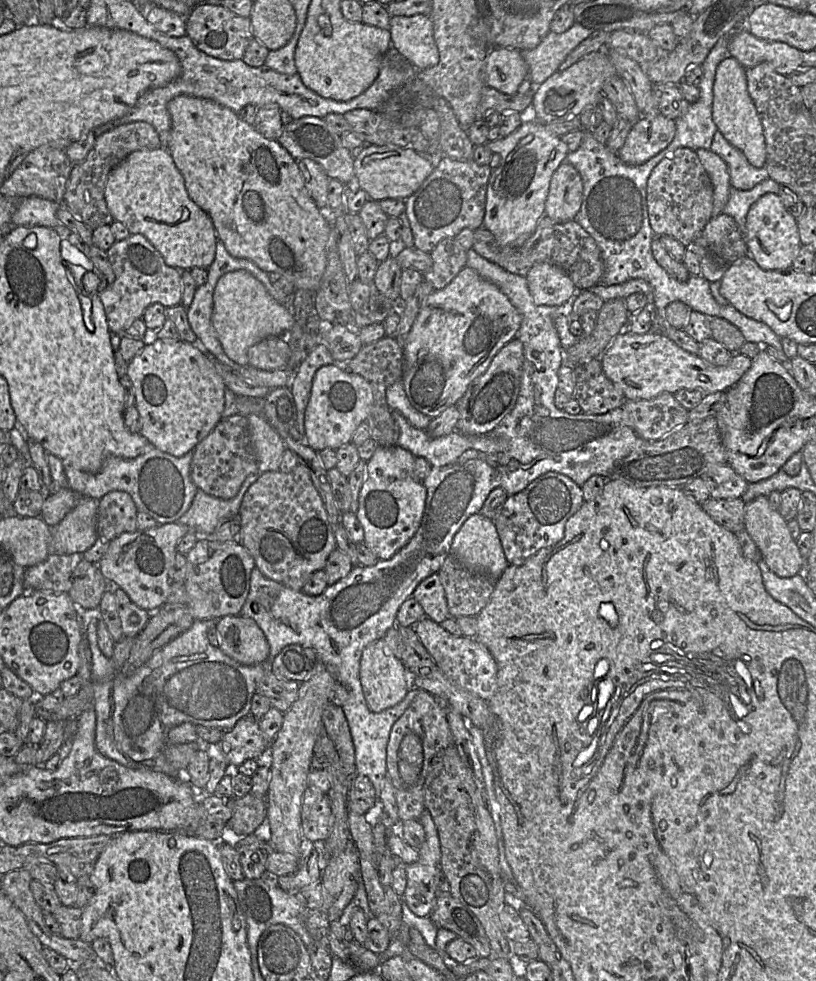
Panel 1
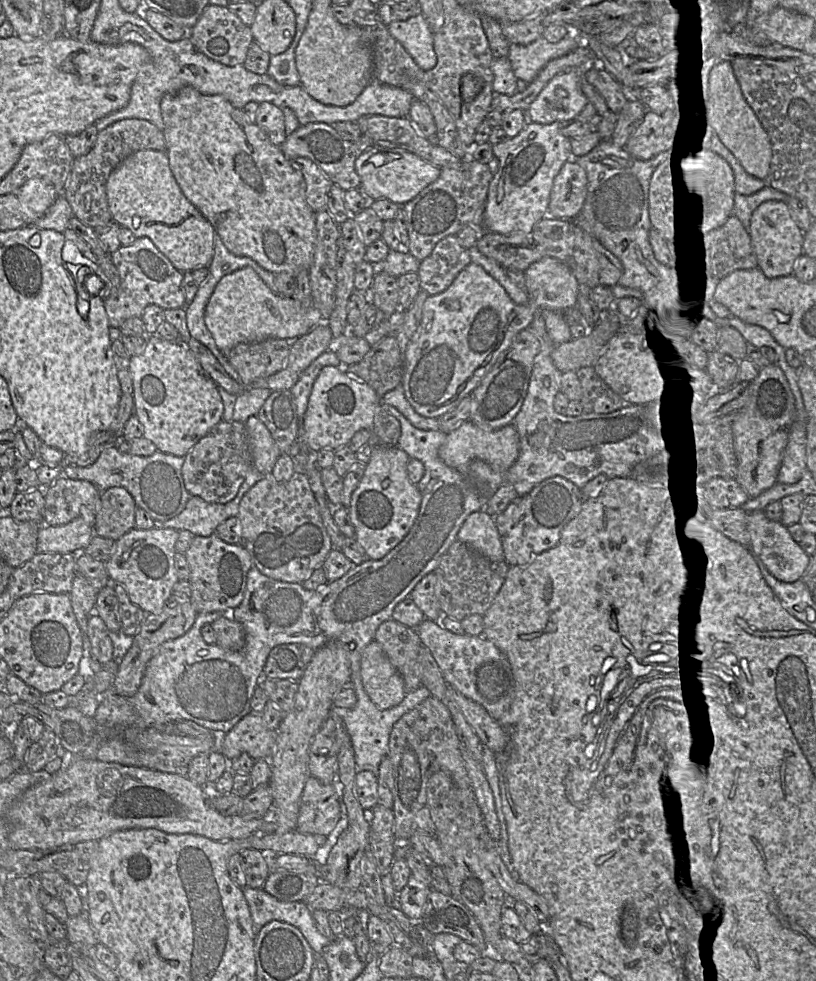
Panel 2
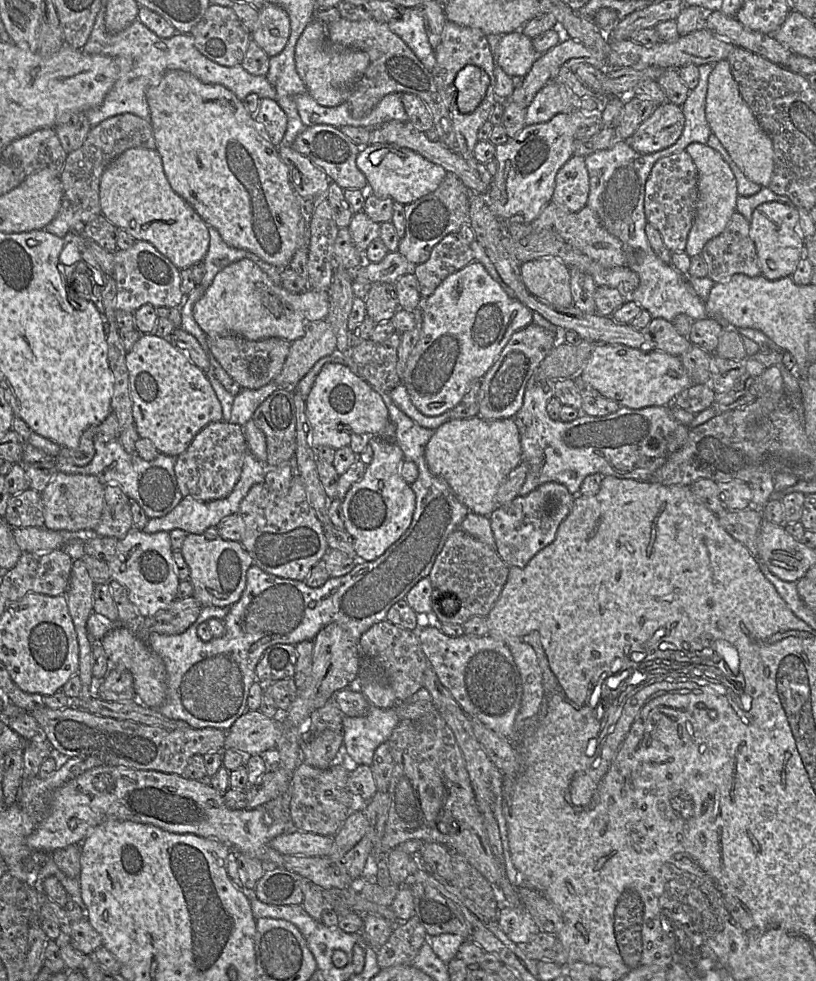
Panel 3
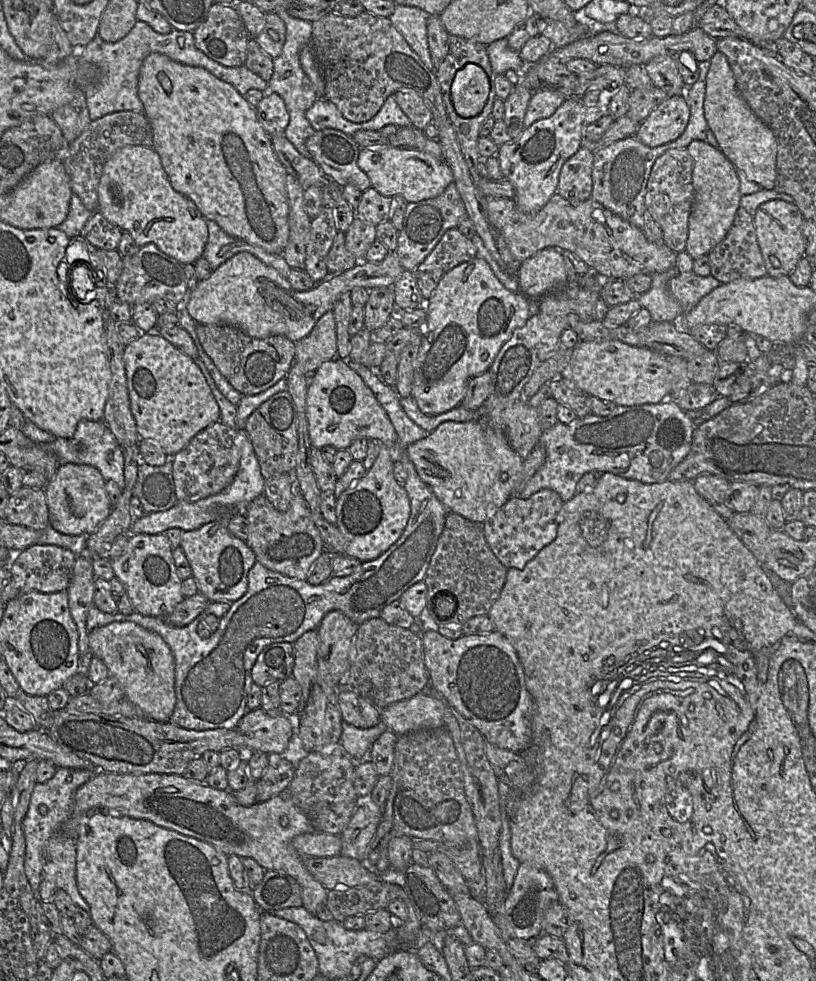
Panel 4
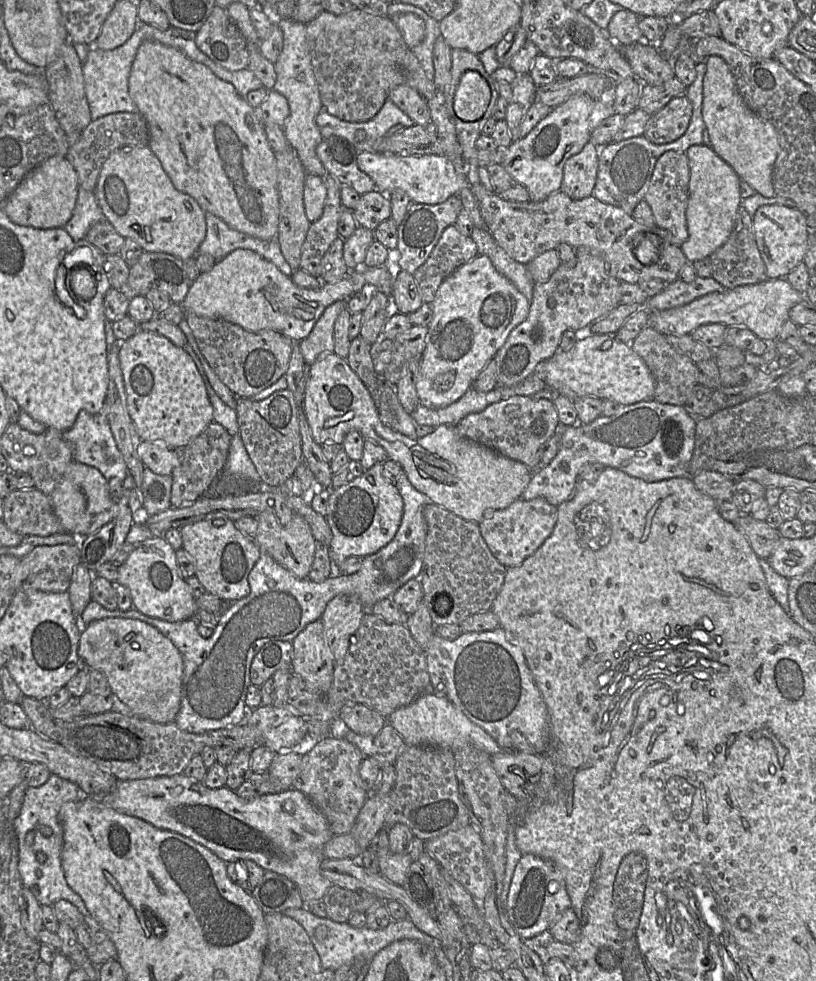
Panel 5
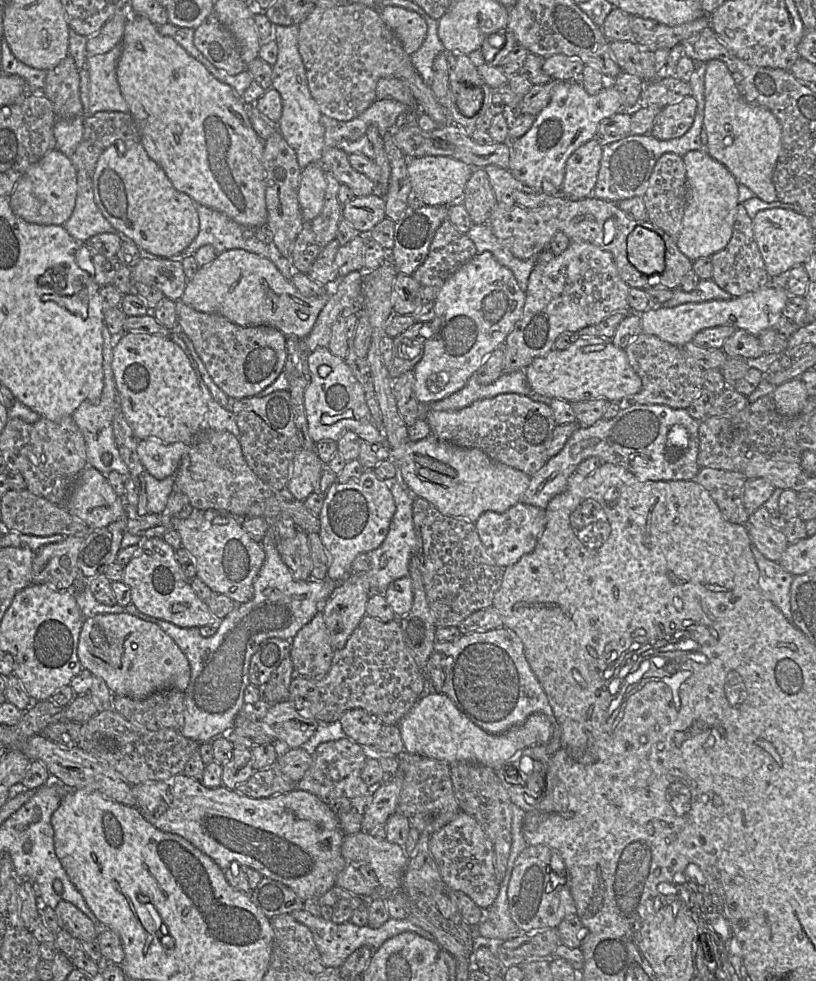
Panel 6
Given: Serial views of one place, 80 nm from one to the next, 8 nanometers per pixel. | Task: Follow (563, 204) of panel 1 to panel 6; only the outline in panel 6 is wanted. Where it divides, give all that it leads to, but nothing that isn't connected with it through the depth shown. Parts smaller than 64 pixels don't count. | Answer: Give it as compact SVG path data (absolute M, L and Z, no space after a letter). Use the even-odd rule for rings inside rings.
M591 139L568 158L561 192L571 200L589 197L598 179L603 146Z

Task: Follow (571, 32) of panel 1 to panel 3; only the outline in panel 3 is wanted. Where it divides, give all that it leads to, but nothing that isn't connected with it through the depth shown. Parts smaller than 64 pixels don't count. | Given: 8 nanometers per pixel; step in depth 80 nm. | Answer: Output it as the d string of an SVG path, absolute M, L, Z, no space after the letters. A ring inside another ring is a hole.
M514 31L501 37L497 65L510 77L524 77L533 63L541 56L533 45L532 38Z

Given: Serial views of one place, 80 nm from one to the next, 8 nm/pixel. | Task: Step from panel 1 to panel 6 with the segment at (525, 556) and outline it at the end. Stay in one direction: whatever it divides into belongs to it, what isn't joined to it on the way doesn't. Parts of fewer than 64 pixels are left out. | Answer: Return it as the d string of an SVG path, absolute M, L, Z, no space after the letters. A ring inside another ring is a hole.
M519 501L503 513L493 511L482 513L475 522L475 527L488 554L504 569L515 564L535 548L545 524L545 509Z

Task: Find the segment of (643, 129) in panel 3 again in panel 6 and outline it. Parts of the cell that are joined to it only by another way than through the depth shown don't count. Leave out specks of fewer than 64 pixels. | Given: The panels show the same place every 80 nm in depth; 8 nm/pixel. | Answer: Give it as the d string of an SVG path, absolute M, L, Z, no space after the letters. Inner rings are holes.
M687 95L663 107L654 119L649 134L659 140L681 137L691 127L697 102L692 95Z

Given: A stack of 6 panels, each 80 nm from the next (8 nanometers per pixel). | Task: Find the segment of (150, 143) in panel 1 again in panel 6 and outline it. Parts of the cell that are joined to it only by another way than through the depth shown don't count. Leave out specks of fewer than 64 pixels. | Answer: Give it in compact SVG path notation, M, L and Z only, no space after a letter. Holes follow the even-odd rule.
M101 111L84 118L83 137L70 160L76 170L91 174L101 154L111 145L116 145L120 154L125 151L125 143L140 143L140 131L130 112Z

